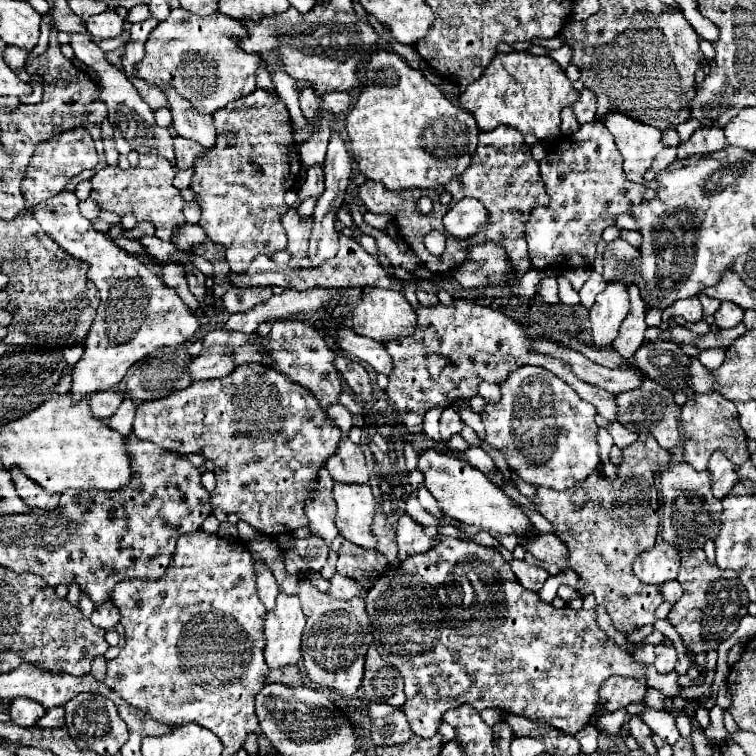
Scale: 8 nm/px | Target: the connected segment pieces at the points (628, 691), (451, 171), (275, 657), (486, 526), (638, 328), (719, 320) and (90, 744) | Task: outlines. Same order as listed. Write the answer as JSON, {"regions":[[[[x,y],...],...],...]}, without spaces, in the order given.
{"regions":[[[[611,677],[599,689],[599,701],[607,711],[617,711],[629,703],[643,703],[647,693],[645,679]]],[[[373,51],[363,67],[361,73],[361,83],[363,83],[363,91],[355,103],[355,107],[349,111],[347,119],[345,119],[345,131],[347,131],[347,141],[349,141],[349,149],[351,149],[351,157],[359,169],[359,173],[363,173],[367,179],[371,181],[379,181],[383,183],[387,189],[399,191],[399,189],[431,189],[431,187],[441,187],[447,185],[451,181],[451,177],[461,175],[469,163],[471,163],[471,155],[477,147],[477,135],[479,129],[475,127],[475,123],[471,127],[451,127],[447,131],[445,127],[445,115],[469,115],[463,109],[445,109],[443,111],[443,93],[437,85],[433,85],[431,81],[427,81],[427,77],[409,67],[397,53],[391,51]]],[[[279,593],[275,609],[265,617],[265,661],[271,669],[285,669],[299,663],[303,627],[305,615],[299,599]]],[[[427,449],[419,455],[417,471],[423,473],[423,485],[427,491],[435,497],[439,509],[467,525],[477,525],[483,531],[499,531],[505,535],[525,535],[533,529],[527,515],[511,505],[511,497],[507,497],[497,485],[493,485],[481,471],[471,467],[465,461],[453,459],[451,455],[445,455],[437,449]]],[[[635,285],[629,287],[629,297],[631,297],[631,311],[627,315],[627,319],[623,321],[617,339],[611,343],[611,347],[623,357],[623,359],[631,359],[635,355],[635,351],[641,347],[641,343],[645,341],[645,305],[641,299],[641,293]]],[[[723,301],[719,311],[713,317],[715,317],[715,325],[719,329],[731,329],[731,327],[735,327],[735,325],[739,325],[743,321],[743,309],[735,307],[735,303]]],[[[91,693],[77,695],[77,697],[73,697],[71,701],[65,703],[65,727],[71,735],[71,739],[81,749],[93,749],[95,753],[101,753],[101,755],[119,753],[119,749],[129,739],[127,725],[119,717],[117,707],[109,699],[103,699],[101,695],[91,695]]]]}

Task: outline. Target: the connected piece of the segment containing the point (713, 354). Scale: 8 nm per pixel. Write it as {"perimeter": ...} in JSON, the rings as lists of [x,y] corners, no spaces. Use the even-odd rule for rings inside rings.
{"perimeter":[[[705,349],[699,353],[699,361],[703,363],[703,367],[711,371],[723,365],[723,359],[725,359],[725,349]]]}

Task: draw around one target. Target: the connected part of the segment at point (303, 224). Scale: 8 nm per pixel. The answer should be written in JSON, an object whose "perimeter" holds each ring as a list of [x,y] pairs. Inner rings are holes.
{"perimeter":[[[289,209],[283,219],[281,219],[281,225],[285,227],[287,231],[287,237],[289,237],[289,245],[287,245],[287,251],[293,255],[293,259],[303,259],[307,257],[307,249],[309,249],[309,235],[311,235],[311,217],[301,221],[297,211],[295,209]]]}

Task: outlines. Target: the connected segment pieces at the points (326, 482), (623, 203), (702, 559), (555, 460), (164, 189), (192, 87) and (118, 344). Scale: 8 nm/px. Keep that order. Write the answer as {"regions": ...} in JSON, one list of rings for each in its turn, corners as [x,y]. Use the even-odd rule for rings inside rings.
{"regions":[[[[327,469],[319,471],[319,481],[315,481],[315,493],[311,499],[307,499],[305,515],[309,517],[309,529],[313,535],[319,535],[325,539],[325,543],[331,543],[337,537],[335,527],[335,503],[333,503],[333,479]]],[[[601,121],[585,123],[577,133],[563,135],[557,143],[549,145],[547,157],[539,161],[539,173],[551,201],[549,205],[533,207],[525,223],[529,259],[535,269],[549,265],[575,269],[591,265],[593,261],[577,259],[593,259],[603,229],[613,225],[619,213],[627,213],[629,207],[641,203],[645,193],[643,185],[635,185],[623,175],[619,151]],[[533,217],[543,219],[533,227]]],[[[701,547],[681,551],[681,567],[677,581],[683,585],[683,597],[673,605],[667,621],[677,629],[685,647],[693,653],[717,649],[717,645],[731,637],[743,615],[747,615],[747,593],[743,585],[729,579],[727,569],[711,565]]],[[[521,367],[509,375],[501,387],[501,401],[487,403],[485,413],[481,415],[483,425],[487,429],[487,443],[499,449],[509,467],[515,469],[523,481],[537,487],[549,487],[555,491],[571,489],[587,479],[599,467],[599,445],[597,445],[597,425],[595,425],[595,407],[583,401],[565,381],[551,375],[551,371],[543,371],[543,367]]],[[[141,155],[139,165],[127,171],[123,171],[121,167],[103,167],[101,171],[97,171],[91,179],[91,197],[103,211],[113,211],[121,217],[125,213],[133,213],[139,221],[151,219],[155,223],[155,235],[163,241],[171,241],[173,233],[183,221],[183,197],[179,189],[173,187],[173,177],[175,169],[167,163],[167,159],[159,155]]],[[[181,7],[171,9],[171,15],[151,31],[145,43],[145,57],[135,65],[135,77],[145,79],[159,89],[171,85],[183,99],[191,101],[199,113],[215,113],[227,103],[257,89],[255,71],[259,67],[259,57],[241,51],[237,47],[239,39],[231,35],[243,39],[247,37],[247,31],[227,15],[213,13],[209,17],[199,17]],[[195,63],[211,63],[213,69],[199,71]]],[[[61,191],[33,209],[43,231],[71,257],[89,265],[87,277],[101,293],[95,321],[83,345],[85,353],[73,367],[73,403],[97,391],[113,391],[135,361],[159,347],[179,347],[199,329],[195,313],[181,301],[175,289],[167,287],[155,273],[151,273],[139,257],[119,249],[107,233],[97,231],[93,223],[79,213],[77,203],[79,199],[71,191]]]]}

